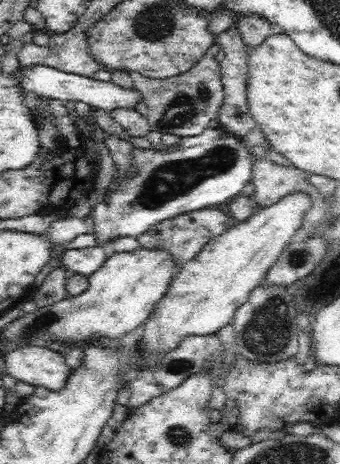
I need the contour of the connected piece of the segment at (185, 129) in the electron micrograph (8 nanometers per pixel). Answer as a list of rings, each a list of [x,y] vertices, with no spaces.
[[[218,44],[212,45],[203,59],[190,70],[166,79],[153,79],[140,72],[128,71],[133,86],[140,91],[148,107],[147,120],[152,131],[174,134],[178,137],[198,136],[216,124],[224,100],[219,62],[216,55],[221,51]]]

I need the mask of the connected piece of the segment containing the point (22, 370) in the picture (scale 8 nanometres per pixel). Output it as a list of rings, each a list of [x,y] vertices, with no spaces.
[[[40,344],[20,346],[20,348],[15,348],[13,351],[2,355],[7,374],[10,374],[16,380],[30,384],[32,388],[44,387],[54,392],[62,390],[71,371],[60,352],[53,351]]]

